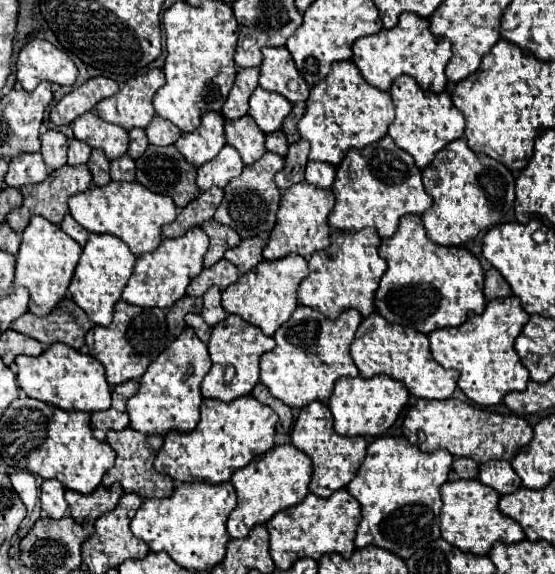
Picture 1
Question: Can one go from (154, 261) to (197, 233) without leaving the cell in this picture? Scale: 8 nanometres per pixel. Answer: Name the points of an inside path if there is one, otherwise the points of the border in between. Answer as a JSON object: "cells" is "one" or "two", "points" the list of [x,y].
{"cells":"one","points":[[182,258],[189,244]]}

